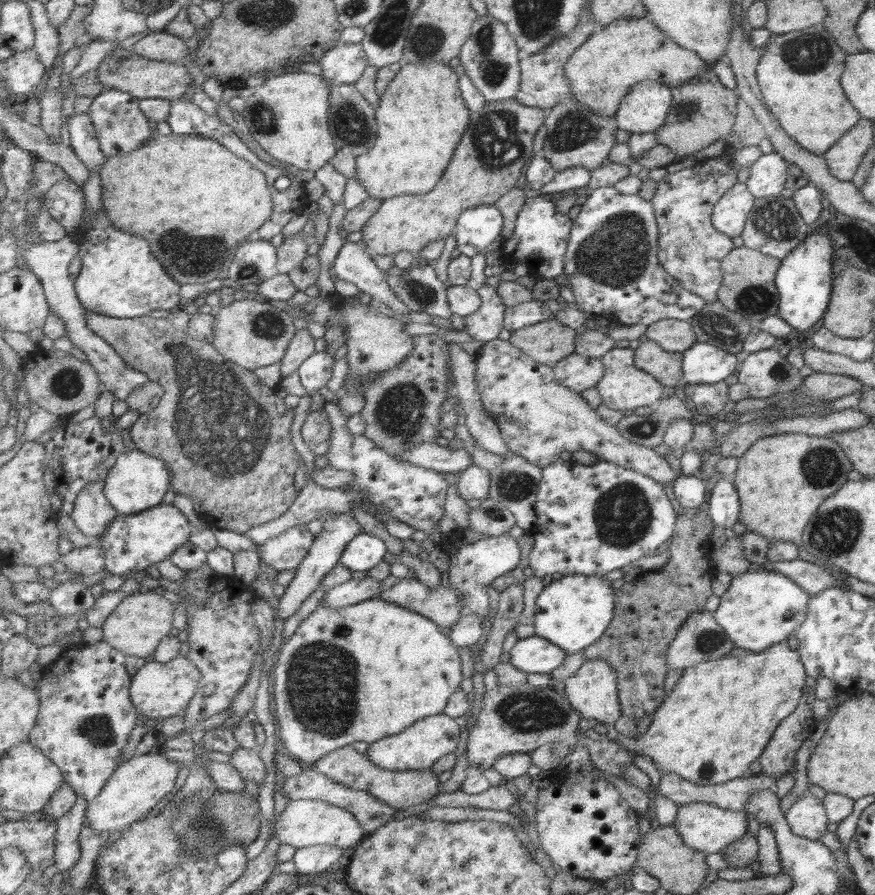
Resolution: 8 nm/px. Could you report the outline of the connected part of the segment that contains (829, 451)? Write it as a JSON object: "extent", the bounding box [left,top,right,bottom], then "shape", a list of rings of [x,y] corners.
{"extent":[731,434,853,544],"shape":[[[778,434],[758,439],[739,459],[731,478],[739,496],[739,521],[747,530],[755,532],[770,542],[788,541],[800,544],[802,530],[818,504],[848,482],[848,472],[853,470],[847,454],[827,436],[807,434]]]}

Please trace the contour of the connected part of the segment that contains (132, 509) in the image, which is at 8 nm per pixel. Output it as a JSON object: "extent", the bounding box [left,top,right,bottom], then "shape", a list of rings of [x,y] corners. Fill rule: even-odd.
{"extent":[105,449,172,515],"shape":[[[128,449],[120,455],[116,466],[107,476],[105,493],[120,513],[133,515],[162,504],[172,486],[171,469],[163,460],[160,460],[160,457],[152,456],[140,449]]]}

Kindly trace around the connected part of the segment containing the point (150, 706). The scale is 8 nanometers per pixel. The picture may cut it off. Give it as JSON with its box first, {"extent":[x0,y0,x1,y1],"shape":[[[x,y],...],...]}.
{"extent":[131,655,204,722],"shape":[[[180,655],[178,659],[168,663],[150,662],[134,676],[131,690],[132,701],[143,716],[162,722],[167,718],[182,715],[188,710],[190,702],[196,698],[200,680],[204,680],[204,673],[188,656]]]}

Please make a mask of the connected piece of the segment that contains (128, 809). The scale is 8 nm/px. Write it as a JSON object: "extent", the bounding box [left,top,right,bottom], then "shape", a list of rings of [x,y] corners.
{"extent":[87,748,182,834],"shape":[[[163,748],[151,754],[138,754],[116,770],[116,774],[106,784],[101,795],[89,804],[87,822],[98,834],[116,832],[116,830],[123,832],[135,822],[147,817],[148,812],[154,810],[158,802],[162,802],[174,790],[182,767],[182,763],[168,760]]]}

